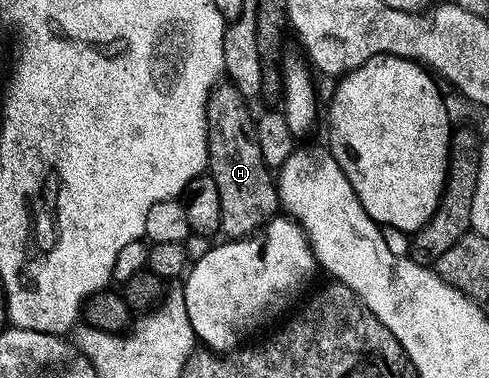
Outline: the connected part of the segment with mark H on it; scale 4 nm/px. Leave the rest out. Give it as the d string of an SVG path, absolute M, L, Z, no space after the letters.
M217 85L208 98L208 169L207 173L218 184L218 204L222 204L222 220L219 233L225 239L251 238L263 227L264 223L277 213L280 206L280 192L273 171L262 160L262 148L258 148L256 118L244 107L245 95L237 86Z

